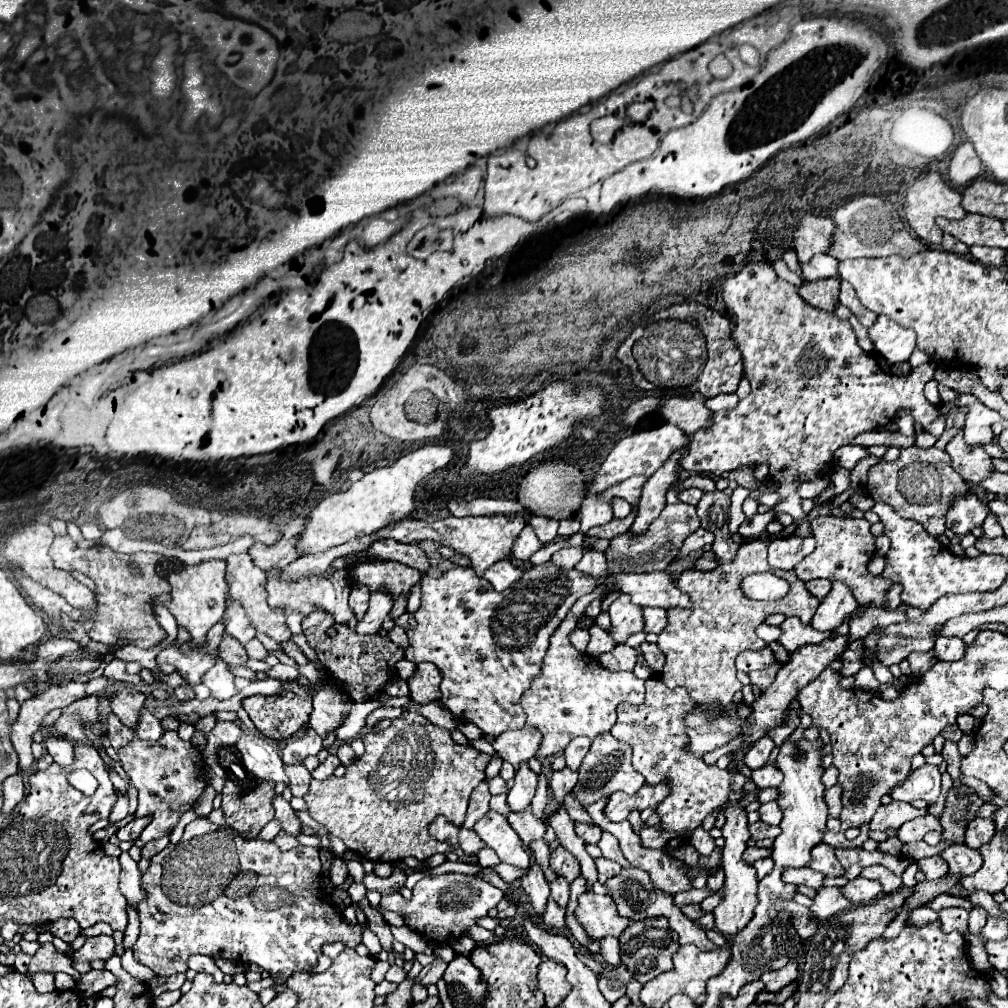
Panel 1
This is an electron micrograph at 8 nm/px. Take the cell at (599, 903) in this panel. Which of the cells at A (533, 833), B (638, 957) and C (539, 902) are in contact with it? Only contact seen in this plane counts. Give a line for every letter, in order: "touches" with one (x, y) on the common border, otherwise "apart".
A: apart
B: touches (624, 929)
C: apart

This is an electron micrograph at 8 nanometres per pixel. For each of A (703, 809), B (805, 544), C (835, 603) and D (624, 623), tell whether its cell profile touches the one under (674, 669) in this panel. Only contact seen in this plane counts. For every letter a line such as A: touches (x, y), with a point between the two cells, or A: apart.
A: touches (676, 687)
B: touches (771, 565)
C: touches (815, 612)
D: apart

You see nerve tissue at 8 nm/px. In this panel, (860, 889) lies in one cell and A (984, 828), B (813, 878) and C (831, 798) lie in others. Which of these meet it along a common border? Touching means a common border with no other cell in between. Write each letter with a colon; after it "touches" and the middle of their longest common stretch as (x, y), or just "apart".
A: apart
B: apart
C: apart

